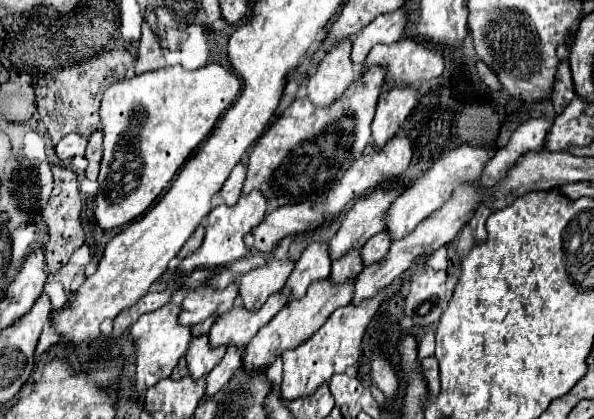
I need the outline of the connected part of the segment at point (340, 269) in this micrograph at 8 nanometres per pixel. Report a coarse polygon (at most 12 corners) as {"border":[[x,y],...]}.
{"border":[[360,249],[332,261],[332,281],[344,283],[362,271]]}

